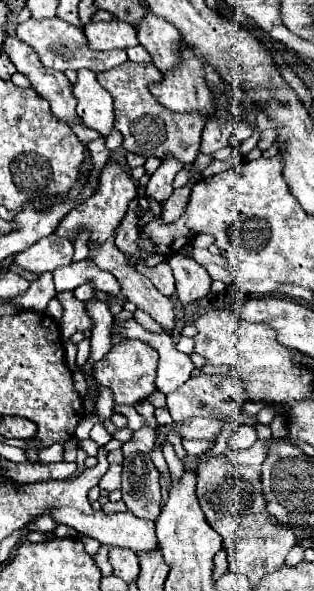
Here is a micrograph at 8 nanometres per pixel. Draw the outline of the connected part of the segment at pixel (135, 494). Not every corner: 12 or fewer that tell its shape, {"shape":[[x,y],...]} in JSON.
{"shape":[[155,416],[123,442],[123,502],[147,520],[161,512],[159,472],[151,462]]}

